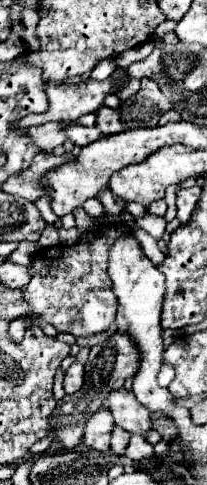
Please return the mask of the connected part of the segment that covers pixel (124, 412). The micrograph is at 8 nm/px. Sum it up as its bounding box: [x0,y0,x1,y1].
[107,388,151,436]

